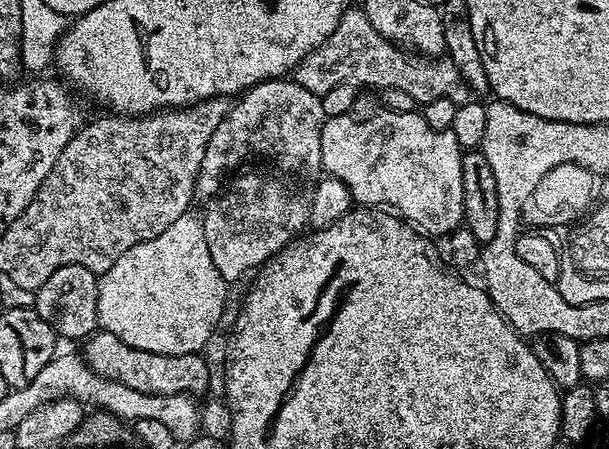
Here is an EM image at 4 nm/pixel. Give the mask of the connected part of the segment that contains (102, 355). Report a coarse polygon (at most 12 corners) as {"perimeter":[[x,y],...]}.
{"perimeter":[[100,329],[88,366],[157,395],[208,391],[203,354],[163,355]]}

